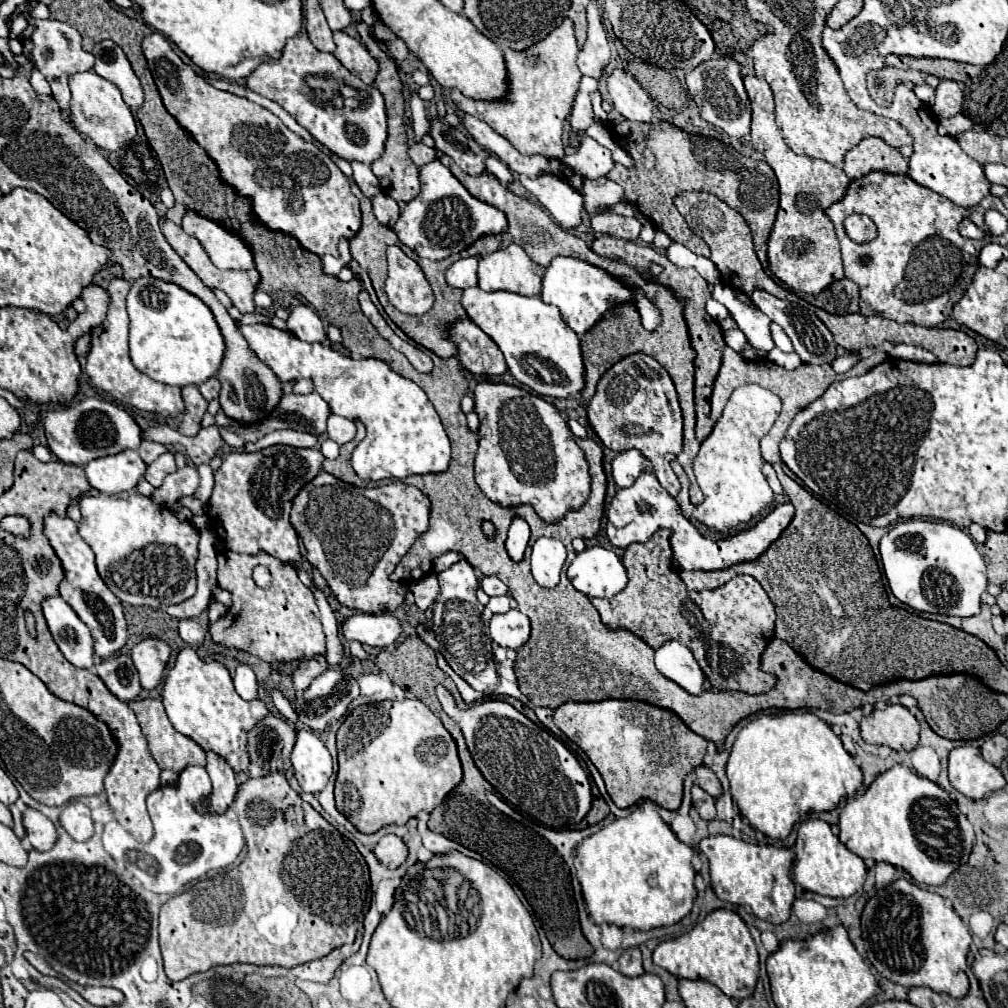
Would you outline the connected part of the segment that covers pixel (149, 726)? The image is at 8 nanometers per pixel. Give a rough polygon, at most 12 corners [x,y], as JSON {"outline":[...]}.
{"outline":[[159,699],[131,707],[161,769],[205,765],[205,751],[173,729]]}

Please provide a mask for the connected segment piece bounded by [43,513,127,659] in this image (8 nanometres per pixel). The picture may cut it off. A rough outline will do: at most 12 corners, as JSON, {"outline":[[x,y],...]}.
{"outline":[[49,513],[43,535],[61,559],[61,599],[91,629],[95,655],[127,641],[119,599],[99,579],[77,523]]}

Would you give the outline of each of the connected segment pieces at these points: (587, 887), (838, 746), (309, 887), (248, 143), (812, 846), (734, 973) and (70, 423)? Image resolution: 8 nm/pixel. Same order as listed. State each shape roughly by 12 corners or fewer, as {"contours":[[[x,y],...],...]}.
{"contours":[[[651,801],[574,851],[593,923],[691,913],[695,851]],[[809,711],[761,715],[727,777],[755,829],[785,839],[863,781]],[[285,775],[233,809],[243,863],[159,913],[165,973],[297,967],[371,905],[355,843]],[[159,31],[167,111],[257,219],[321,257],[361,229],[333,159],[209,85]],[[823,819],[799,825],[793,881],[851,897],[867,877]],[[735,911],[661,941],[653,963],[751,997],[759,957]],[[85,397],[43,417],[49,449],[87,465],[137,451],[141,427],[111,401]]]}

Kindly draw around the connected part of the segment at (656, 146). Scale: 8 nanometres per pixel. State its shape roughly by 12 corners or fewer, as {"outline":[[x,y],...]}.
{"outline":[[609,121],[633,167],[607,175],[675,243],[710,249],[673,197],[715,193],[759,261],[779,209],[767,161],[669,121]]}

